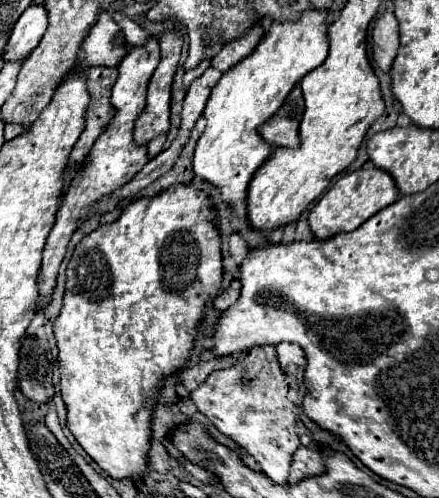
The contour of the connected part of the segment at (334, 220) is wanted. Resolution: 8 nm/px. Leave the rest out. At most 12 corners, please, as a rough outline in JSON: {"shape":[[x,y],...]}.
{"shape":[[389,173],[337,179],[307,221],[315,239],[357,229],[395,203]]}

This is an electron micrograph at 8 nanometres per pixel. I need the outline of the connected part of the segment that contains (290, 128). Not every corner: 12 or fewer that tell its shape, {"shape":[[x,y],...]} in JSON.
{"shape":[[295,85],[281,109],[259,127],[277,147],[299,145],[303,93]]}

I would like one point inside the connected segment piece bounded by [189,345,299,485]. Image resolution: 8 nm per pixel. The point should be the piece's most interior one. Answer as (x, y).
(248, 402)

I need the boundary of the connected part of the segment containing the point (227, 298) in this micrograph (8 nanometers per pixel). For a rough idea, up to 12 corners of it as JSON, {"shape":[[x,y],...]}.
{"shape":[[231,281],[215,299],[215,309],[227,309],[237,301],[241,291],[239,281]]}

